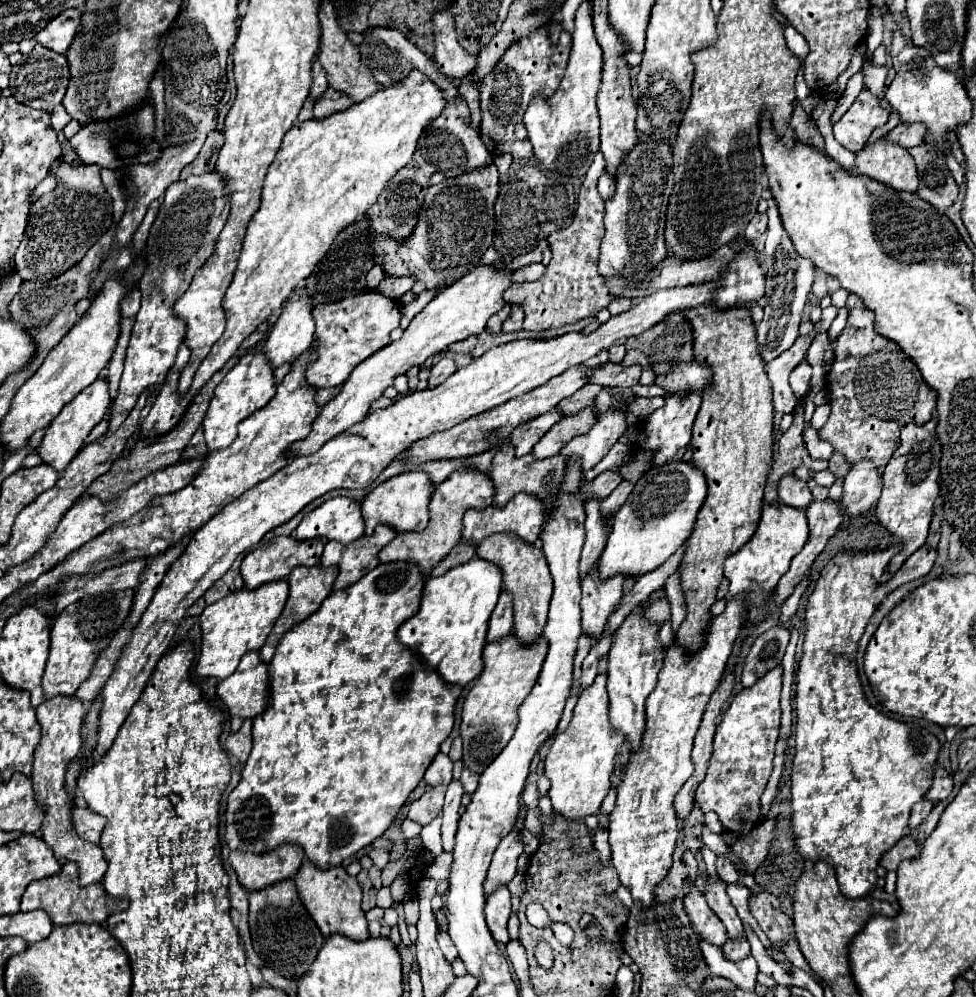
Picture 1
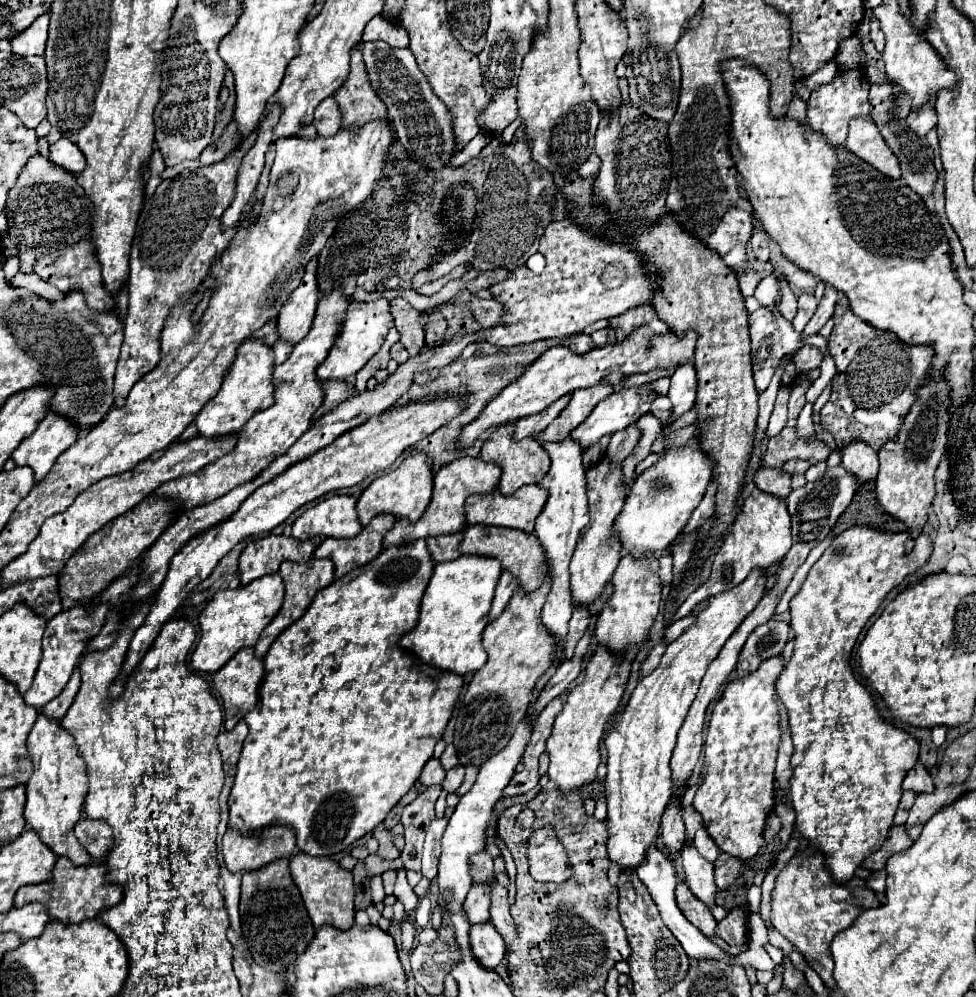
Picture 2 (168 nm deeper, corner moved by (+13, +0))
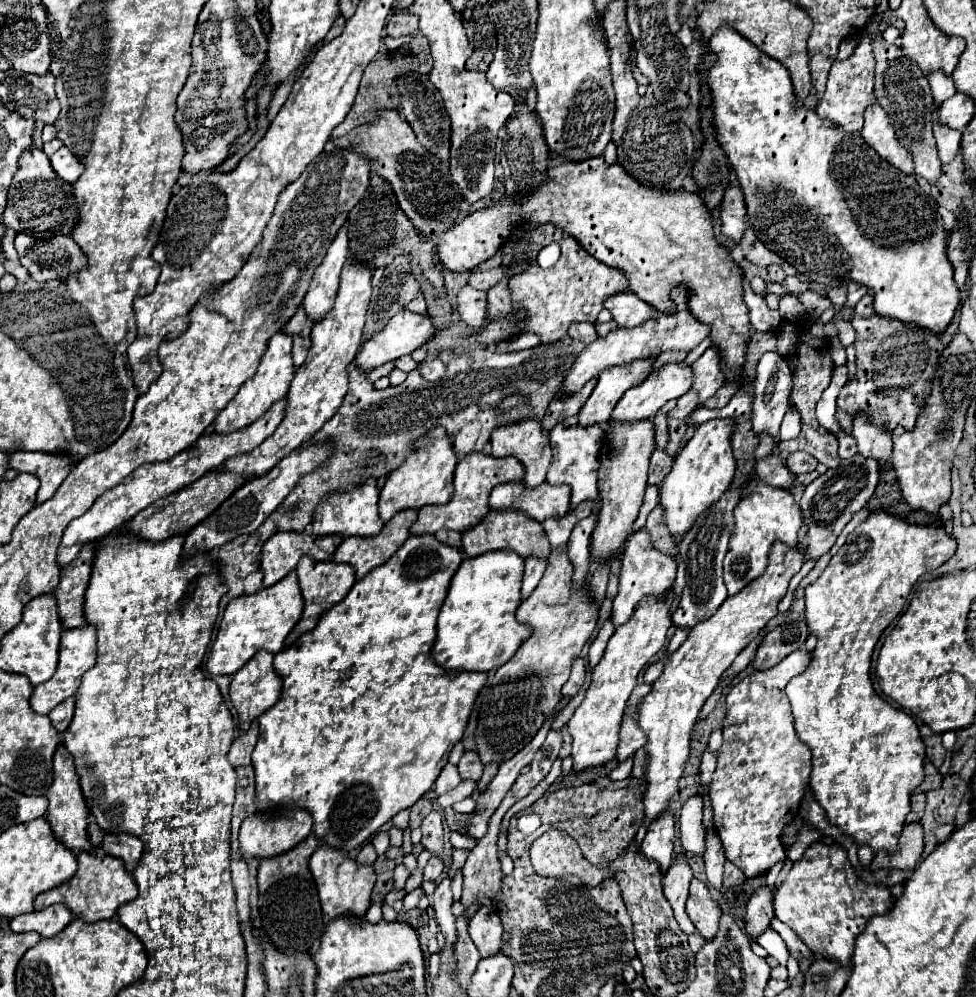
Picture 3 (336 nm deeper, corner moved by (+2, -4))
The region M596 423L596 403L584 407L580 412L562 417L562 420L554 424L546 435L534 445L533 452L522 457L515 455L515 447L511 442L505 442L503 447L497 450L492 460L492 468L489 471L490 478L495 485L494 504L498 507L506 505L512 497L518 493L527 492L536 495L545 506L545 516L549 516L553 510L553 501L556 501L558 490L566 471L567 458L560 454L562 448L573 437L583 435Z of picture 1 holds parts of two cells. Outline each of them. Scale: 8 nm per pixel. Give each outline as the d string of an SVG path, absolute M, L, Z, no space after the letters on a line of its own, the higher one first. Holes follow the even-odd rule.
M596 403L584 407L580 412L562 417L546 435L534 445L533 454L538 459L559 455L562 448L573 437L583 435L596 423Z
M507 441L503 447L497 450L493 459L489 475L495 485L494 504L498 507L504 506L518 493L527 492L536 495L543 502L545 516L549 516L553 510L553 501L556 501L558 490L564 481L567 458L559 454L546 459L538 459L533 452L517 457L515 447Z

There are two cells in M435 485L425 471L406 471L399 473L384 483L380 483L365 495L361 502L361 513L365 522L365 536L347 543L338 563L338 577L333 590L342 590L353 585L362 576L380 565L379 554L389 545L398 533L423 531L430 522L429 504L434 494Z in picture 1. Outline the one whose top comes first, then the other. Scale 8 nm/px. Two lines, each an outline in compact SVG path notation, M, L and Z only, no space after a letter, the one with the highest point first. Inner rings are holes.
M406 471L380 483L361 502L365 536L372 536L377 525L388 525L398 533L426 529L430 522L429 504L434 490L435 485L425 471Z
M377 525L372 536L362 536L344 545L342 559L338 563L338 577L333 590L342 590L353 585L362 576L380 565L379 554L382 548L395 539L398 532L388 525Z

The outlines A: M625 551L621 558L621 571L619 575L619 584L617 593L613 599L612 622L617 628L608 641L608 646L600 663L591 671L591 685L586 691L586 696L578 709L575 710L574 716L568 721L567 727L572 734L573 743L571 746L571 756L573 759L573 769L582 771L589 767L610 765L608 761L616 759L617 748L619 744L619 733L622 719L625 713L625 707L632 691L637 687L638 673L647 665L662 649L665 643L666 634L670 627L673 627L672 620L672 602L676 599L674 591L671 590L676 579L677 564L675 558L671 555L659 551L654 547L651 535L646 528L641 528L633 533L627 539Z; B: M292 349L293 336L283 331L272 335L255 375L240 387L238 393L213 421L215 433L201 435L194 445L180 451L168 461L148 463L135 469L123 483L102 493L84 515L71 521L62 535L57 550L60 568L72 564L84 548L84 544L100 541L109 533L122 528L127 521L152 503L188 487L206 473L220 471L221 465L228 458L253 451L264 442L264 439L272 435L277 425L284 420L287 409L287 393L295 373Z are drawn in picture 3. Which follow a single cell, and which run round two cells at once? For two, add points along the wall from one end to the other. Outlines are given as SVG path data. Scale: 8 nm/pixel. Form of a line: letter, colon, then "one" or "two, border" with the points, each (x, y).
A: two, border (670, 590), (662, 595), (648, 595), (618, 628)
B: two, border (286, 396), (277, 400), (258, 419), (246, 427), (227, 433), (215, 432)

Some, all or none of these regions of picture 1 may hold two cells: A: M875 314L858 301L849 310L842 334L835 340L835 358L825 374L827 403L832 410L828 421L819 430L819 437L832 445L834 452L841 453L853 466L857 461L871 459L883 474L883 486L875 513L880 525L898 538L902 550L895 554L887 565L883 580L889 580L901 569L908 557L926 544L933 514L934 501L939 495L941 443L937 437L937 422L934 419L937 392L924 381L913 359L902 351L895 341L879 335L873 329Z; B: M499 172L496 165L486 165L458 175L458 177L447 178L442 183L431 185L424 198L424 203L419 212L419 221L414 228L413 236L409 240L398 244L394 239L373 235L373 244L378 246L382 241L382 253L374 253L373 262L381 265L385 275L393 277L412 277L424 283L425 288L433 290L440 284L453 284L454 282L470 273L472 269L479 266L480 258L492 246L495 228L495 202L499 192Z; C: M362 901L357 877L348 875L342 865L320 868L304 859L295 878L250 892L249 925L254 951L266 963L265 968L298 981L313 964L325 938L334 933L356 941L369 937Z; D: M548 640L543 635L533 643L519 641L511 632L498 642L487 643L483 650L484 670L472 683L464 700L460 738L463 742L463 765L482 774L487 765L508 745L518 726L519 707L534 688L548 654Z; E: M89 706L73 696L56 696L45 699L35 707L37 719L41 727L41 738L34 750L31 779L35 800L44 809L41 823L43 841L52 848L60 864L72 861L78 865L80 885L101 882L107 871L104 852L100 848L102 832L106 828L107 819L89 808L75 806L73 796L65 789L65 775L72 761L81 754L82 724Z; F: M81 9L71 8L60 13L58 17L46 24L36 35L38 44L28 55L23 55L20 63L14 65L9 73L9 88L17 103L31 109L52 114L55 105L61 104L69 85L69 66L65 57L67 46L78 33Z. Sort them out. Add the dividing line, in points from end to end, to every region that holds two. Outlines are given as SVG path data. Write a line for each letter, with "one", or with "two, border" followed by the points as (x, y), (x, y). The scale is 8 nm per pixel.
A: two, border (933, 418), (922, 424), (912, 421), (901, 430), (899, 444), (887, 460), (883, 473)
B: one
C: two, border (295, 878), (294, 881), (301, 903), (325, 937)
D: one
E: two, border (75, 806), (72, 809), (72, 821), (77, 834), (89, 842), (98, 844)
F: two, border (38, 44), (51, 49), (64, 54)

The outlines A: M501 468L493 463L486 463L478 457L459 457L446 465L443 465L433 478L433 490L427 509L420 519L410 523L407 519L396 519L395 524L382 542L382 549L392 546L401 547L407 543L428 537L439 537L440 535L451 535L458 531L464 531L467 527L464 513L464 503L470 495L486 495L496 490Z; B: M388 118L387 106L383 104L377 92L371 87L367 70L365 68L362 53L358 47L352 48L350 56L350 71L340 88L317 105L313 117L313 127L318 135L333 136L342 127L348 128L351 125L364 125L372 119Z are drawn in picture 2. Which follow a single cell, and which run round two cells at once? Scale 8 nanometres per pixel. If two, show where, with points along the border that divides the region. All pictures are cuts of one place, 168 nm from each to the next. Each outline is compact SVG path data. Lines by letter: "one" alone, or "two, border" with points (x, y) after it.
A: one
B: two, border (333, 96), (332, 98), (341, 115), (341, 125)

